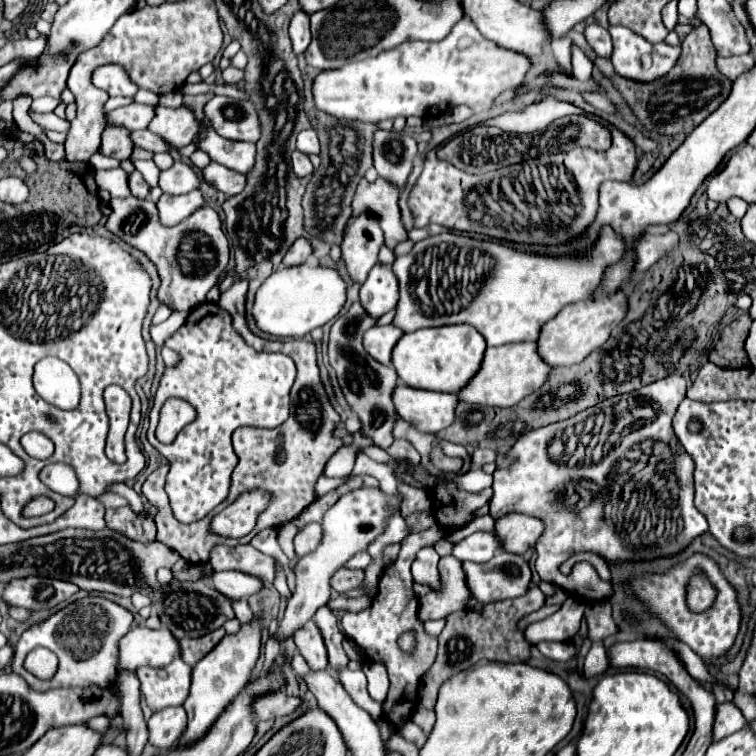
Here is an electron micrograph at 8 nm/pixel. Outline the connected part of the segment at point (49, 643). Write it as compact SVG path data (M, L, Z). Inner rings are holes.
M86 596L78 602L68 604L66 608L62 608L60 612L50 616L46 622L36 624L30 630L26 630L16 646L16 656L12 660L12 668L36 690L38 688L48 690L48 688L58 688L58 686L86 688L90 684L110 686L116 676L118 642L130 630L130 624L132 624L132 614L126 608L118 606L112 600L100 598L100 596ZM38 646L52 650L60 660L58 672L50 680L40 680L24 668L24 660L26 660L28 652Z

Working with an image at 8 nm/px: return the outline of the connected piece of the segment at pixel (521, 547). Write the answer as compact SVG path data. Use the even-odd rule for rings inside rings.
M510 512L496 522L496 534L504 540L504 550L512 554L524 554L534 548L542 536L542 530L542 520L520 512Z

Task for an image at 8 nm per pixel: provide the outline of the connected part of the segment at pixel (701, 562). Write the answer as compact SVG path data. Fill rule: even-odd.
M696 554L690 560L686 560L682 566L674 568L670 574L666 576L652 576L636 579L630 584L630 588L634 595L644 603L647 608L654 610L656 614L660 614L660 618L674 630L674 634L686 642L698 656L702 658L712 658L712 656L722 656L724 652L730 650L730 646L734 644L734 638L738 634L738 626L740 626L740 608L736 602L736 592L734 588L726 582L726 578L722 576L722 572L718 570L718 566L702 556ZM702 570L706 574L706 578L710 582L716 584L716 600L712 602L712 606L704 612L692 612L686 604L686 592L688 592L688 582L694 576L694 572Z

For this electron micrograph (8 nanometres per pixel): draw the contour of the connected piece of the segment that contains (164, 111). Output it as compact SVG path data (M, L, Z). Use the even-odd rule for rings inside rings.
M158 106L156 116L150 122L148 130L160 134L166 142L176 148L190 144L198 134L198 118L190 106L182 108L166 108Z

